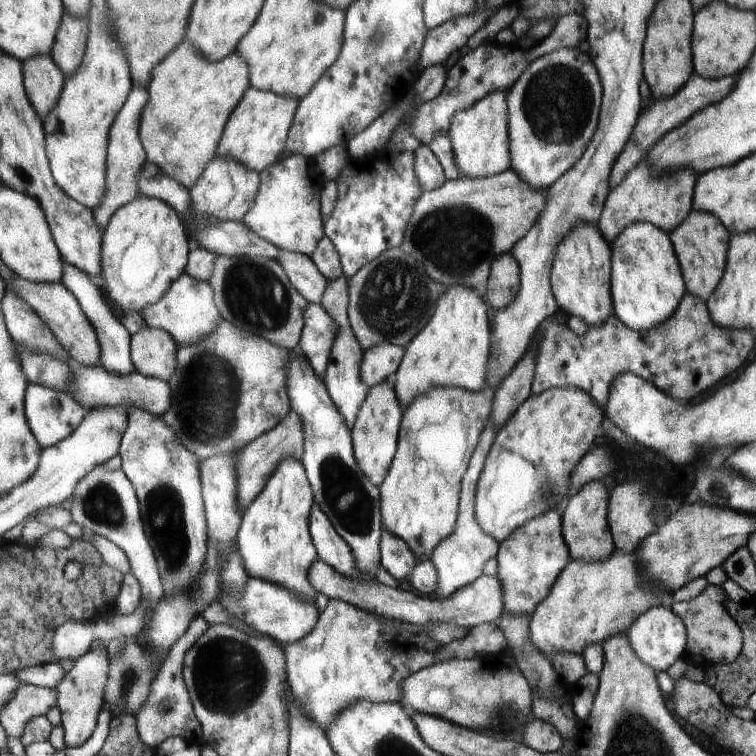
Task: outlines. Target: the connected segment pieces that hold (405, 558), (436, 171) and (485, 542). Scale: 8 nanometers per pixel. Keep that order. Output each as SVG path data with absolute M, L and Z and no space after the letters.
M383 528L380 535L381 562L390 576L397 581L408 580L408 576L415 570L418 562L414 552L401 538L390 534Z
M420 145L415 150L415 175L423 193L439 189L448 178L446 170L428 145Z
M489 421L483 432L480 433L478 444L475 446L474 452L470 455L470 464L467 466L467 472L464 474L462 482L462 490L459 498L459 518L457 528L450 537L433 551L430 562L437 568L437 576L439 578L439 586L432 593L435 598L446 598L448 595L455 593L459 588L470 584L475 578L482 575L484 564L497 555L499 542L491 537L488 533L480 528L481 524L475 517L475 490L477 482L482 473L483 466L486 464L488 453L491 452L491 446L494 444L495 437L498 436L495 424Z

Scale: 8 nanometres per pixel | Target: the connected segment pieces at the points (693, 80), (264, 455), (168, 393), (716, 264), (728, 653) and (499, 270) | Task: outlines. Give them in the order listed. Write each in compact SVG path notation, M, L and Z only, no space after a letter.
M692 74L687 84L674 95L676 98L668 98L668 102L664 102L664 100L654 101L654 104L642 115L642 118L639 117L640 124L635 125L630 141L634 139L639 149L647 152L652 145L655 145L662 138L663 134L672 132L674 126L684 124L691 116L695 116L699 110L708 105L718 104L720 100L723 100L724 96L732 92L732 86L736 86L737 76L707 79L702 78L700 75Z
M290 412L282 421L279 421L279 424L274 429L267 430L266 433L260 437L256 437L254 441L249 442L241 450L238 462L239 474L237 481L239 484L239 503L243 508L243 512L263 492L272 474L280 466L280 462L283 459L295 459L296 461L303 462L304 444L305 434L301 418L297 412Z
M77 364L76 372L77 377L70 394L90 411L104 407L134 405L153 415L162 416L172 406L173 392L168 381L147 377L138 372L134 372L128 377L121 377L112 374L104 365L87 367Z
M692 210L691 214L670 233L675 253L679 257L687 292L707 302L714 294L725 271L730 232L716 215Z
M709 584L694 599L671 602L672 610L687 623L690 660L699 666L712 663L731 663L742 652L743 634L738 623L726 610L726 598L727 595L722 585Z
M511 252L492 262L485 297L494 310L504 310L515 299L521 285L519 272L519 264Z

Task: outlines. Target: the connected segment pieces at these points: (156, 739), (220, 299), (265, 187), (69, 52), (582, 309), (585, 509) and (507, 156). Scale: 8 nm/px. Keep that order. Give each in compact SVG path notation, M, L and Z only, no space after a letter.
M198 615L186 629L184 636L171 647L167 658L157 668L155 679L151 684L151 694L148 701L141 704L139 711L135 714L139 737L150 748L158 746L165 738L180 737L192 743L192 746L202 746L207 743L203 736L203 728L196 718L193 704L191 703L186 683L183 679L183 662L185 654L192 645L203 635L210 626L201 615Z
M219 256L216 259L212 276L208 282L211 284L211 289L215 296L216 308L224 320L233 324L235 327L239 327L240 330L260 335L268 342L286 347L289 351L294 352L298 349L305 326L305 309L310 303L295 289L291 279L287 277L283 266L278 261L251 256Z
M288 154L259 173L262 184L259 185L255 204L251 206L251 210L243 218L243 222L258 233L260 238L275 244L280 250L302 253L310 257L324 236L325 226L322 224L323 214L320 214L320 188L312 180L312 176L308 176L308 168L310 166L304 155Z
M66 11L58 29L53 57L70 78L84 62L91 38L91 17Z
M579 223L557 247L551 282L562 318L578 316L590 329L597 329L614 316L611 258L610 244L596 225Z
M590 481L579 488L561 509L563 519L563 533L567 538L567 546L571 549L573 561L607 561L614 554L615 543L611 533L610 520L607 518L608 505L610 504L610 489L608 490L603 481Z
M503 85L470 109L463 110L452 118L448 138L451 139L457 165L466 177L491 177L512 166L509 90L511 85Z

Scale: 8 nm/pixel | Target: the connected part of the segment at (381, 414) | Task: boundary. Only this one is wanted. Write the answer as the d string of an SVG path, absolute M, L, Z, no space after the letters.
M385 380L384 383L370 388L366 402L361 407L355 426L351 430L356 462L359 463L360 470L374 486L379 487L383 484L383 480L394 458L403 409L399 404L393 384Z

